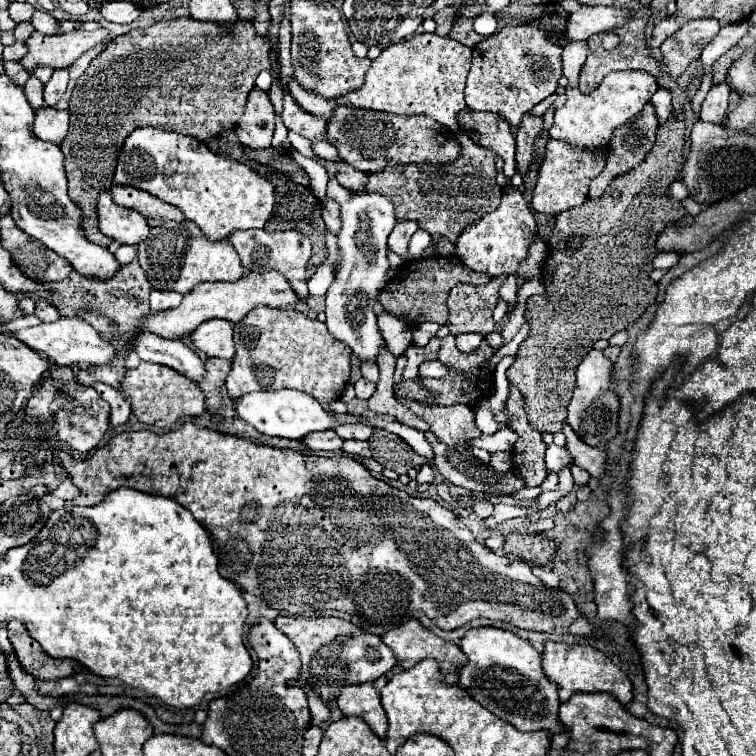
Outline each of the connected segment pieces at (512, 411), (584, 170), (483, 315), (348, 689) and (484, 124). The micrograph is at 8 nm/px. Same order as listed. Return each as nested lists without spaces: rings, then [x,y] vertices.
[[[507,398],[507,412],[511,416],[511,430],[519,434],[519,440],[511,450],[513,470],[517,470],[527,480],[527,486],[539,486],[547,476],[543,462],[547,446],[543,444],[541,434],[527,424],[523,398]]]
[[[549,140],[545,148],[547,148],[547,152],[543,156],[543,162],[541,162],[541,168],[537,174],[537,186],[533,190],[531,208],[535,212],[555,216],[563,210],[571,210],[575,206],[581,206],[587,200],[589,182],[605,168],[607,150],[577,148],[577,146],[571,146],[571,144],[561,142],[561,140]]]
[[[457,284],[449,292],[449,322],[447,328],[453,336],[465,334],[465,332],[477,332],[477,334],[489,334],[495,332],[493,322],[493,308],[497,304],[499,296],[469,296],[469,284]]]
[[[371,682],[345,686],[345,690],[341,690],[337,696],[337,706],[345,716],[361,716],[373,728],[373,732],[385,740],[387,716],[379,702],[379,692]]]
[[[465,110],[461,114],[459,122],[463,128],[467,128],[467,136],[485,148],[491,148],[497,156],[505,160],[505,176],[508,179],[515,174],[515,136],[509,130],[507,122],[501,122],[497,114],[493,112],[475,112],[475,110]]]

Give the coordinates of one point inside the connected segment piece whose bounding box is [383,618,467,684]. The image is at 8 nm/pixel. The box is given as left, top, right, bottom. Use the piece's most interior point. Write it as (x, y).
(412, 642)

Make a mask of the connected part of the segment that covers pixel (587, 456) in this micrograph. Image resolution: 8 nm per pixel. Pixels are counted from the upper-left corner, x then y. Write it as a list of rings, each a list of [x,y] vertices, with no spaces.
[[[569,424],[563,428],[563,434],[567,436],[567,450],[569,454],[573,456],[575,464],[581,466],[583,470],[587,470],[591,476],[599,478],[605,474],[605,464],[607,464],[607,454],[599,448],[591,448],[591,446],[585,446],[575,434],[573,434],[573,428],[569,428]]]

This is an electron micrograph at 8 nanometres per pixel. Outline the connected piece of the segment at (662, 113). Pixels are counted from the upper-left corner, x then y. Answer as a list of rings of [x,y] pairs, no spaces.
[[[659,90],[653,94],[651,98],[651,104],[655,106],[655,112],[657,112],[657,118],[661,124],[669,122],[669,118],[673,118],[673,108],[671,108],[671,92],[667,90]]]

